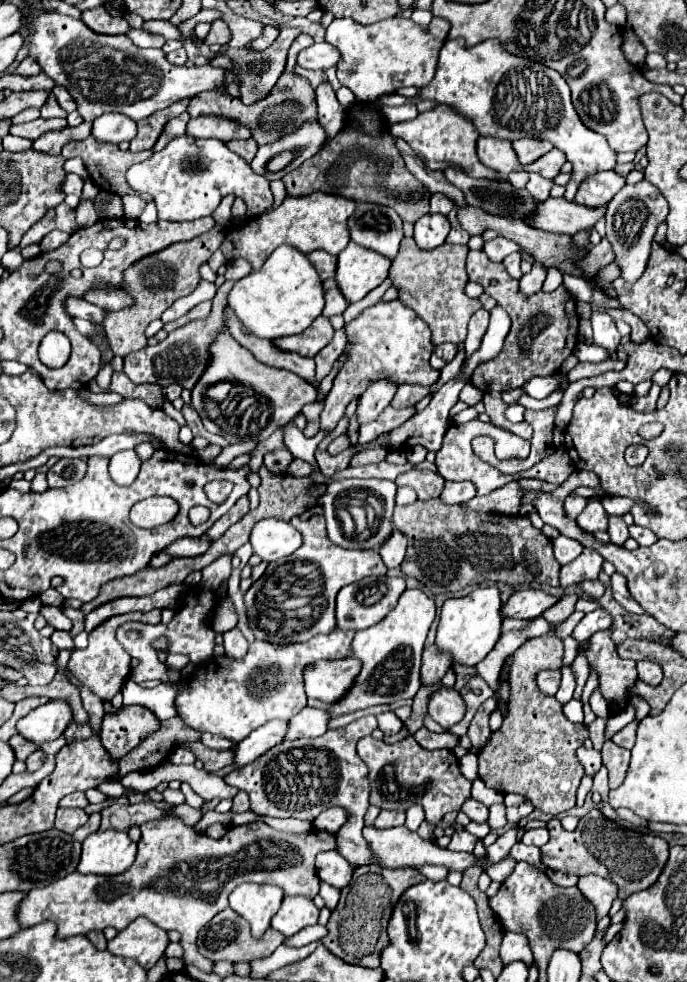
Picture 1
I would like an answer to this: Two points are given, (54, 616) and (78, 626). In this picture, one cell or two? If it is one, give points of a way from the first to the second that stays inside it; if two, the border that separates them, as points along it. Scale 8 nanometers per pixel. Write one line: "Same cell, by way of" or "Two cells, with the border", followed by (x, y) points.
Two cells, with the border (62, 608), (63, 613), (70, 620), (72, 620), (72, 629), (69, 632)

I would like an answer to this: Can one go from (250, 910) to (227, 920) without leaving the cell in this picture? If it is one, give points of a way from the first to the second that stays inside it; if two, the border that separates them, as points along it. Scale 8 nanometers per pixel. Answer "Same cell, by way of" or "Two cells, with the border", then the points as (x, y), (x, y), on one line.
Two cells, with the border (229, 907), (248, 922), (251, 934), (256, 939), (261, 938), (270, 927)

